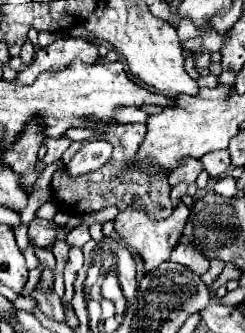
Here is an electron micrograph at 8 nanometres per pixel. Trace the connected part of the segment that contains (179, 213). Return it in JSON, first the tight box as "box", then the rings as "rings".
{"box":[116,201,190,271],"rings":[[[180,201],[178,207],[172,211],[170,217],[166,219],[152,219],[146,209],[138,207],[138,205],[130,205],[126,207],[118,217],[116,217],[116,233],[120,235],[120,239],[130,247],[134,249],[136,253],[140,253],[140,257],[144,259],[144,271],[152,271],[156,269],[162,261],[168,261],[170,257],[170,251],[174,249],[174,245],[180,241],[182,237],[182,229],[184,229],[184,223],[190,215],[190,209]]]}

